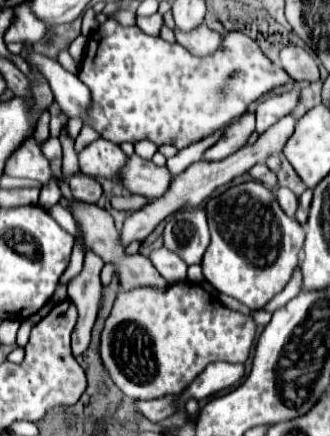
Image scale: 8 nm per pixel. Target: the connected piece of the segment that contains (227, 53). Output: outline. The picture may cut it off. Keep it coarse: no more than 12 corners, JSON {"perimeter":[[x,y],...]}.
{"perimeter":[[242,31],[212,57],[88,41],[92,129],[184,149],[294,81]]}

